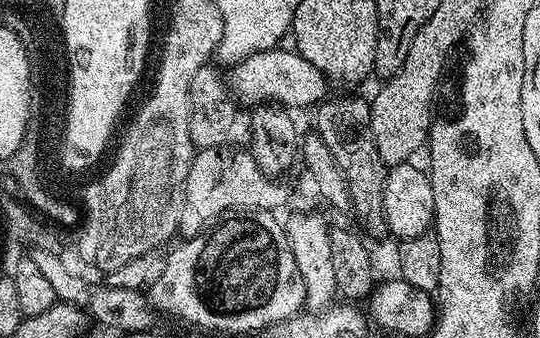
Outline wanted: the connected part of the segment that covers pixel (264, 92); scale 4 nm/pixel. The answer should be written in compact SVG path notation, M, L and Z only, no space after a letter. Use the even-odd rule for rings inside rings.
M277 45L268 51L256 52L231 68L230 91L241 104L242 102L252 103L251 105L269 103L285 109L308 106L311 108L329 94L328 76L314 69L314 65L310 65L310 61L306 61L306 57L302 57L299 51L295 49L283 51L282 48L283 46Z

